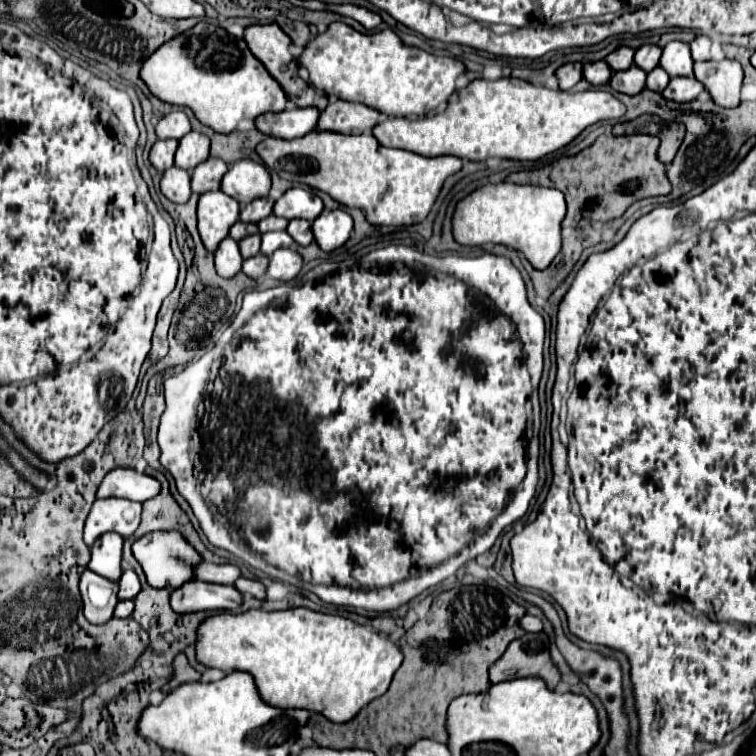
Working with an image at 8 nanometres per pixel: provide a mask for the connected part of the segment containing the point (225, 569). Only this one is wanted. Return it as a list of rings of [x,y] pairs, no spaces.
[[[199,562],[193,566],[193,576],[203,582],[213,584],[233,584],[239,578],[239,568],[233,564],[211,564],[211,562]]]

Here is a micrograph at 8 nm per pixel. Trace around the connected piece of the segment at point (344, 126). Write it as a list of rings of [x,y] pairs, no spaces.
[[[333,100],[321,112],[317,130],[335,130],[341,134],[367,134],[377,126],[381,114],[365,104]]]

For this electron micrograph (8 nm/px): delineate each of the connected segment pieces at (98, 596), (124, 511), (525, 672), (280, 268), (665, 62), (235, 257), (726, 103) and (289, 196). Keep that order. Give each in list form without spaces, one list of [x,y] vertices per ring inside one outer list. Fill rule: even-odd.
[[[91,570],[81,574],[81,598],[83,598],[83,614],[91,624],[105,624],[113,618],[113,610],[117,606],[119,584],[107,580]]]
[[[125,498],[95,500],[85,522],[85,544],[91,546],[105,532],[117,532],[123,538],[133,536],[141,520],[141,504]]]
[[[545,632],[525,634],[509,644],[505,654],[489,668],[491,682],[539,676],[551,690],[561,682],[561,672],[549,654],[549,636]]]
[[[291,248],[275,250],[269,256],[267,276],[275,278],[275,280],[281,280],[281,282],[289,282],[299,274],[301,266],[303,266],[303,258],[297,250],[291,250]]]
[[[669,42],[663,48],[659,66],[665,68],[669,76],[693,76],[693,58],[689,54],[689,44]]]
[[[227,236],[219,248],[215,250],[215,268],[217,268],[217,274],[223,276],[223,278],[231,278],[235,276],[239,270],[241,270],[241,252],[239,252],[239,246],[237,242]]]
[[[723,58],[719,62],[695,62],[695,78],[703,82],[711,98],[723,108],[735,108],[741,102],[743,68],[737,60]]]
[[[303,188],[287,190],[273,208],[273,214],[283,216],[287,220],[305,218],[313,222],[323,212],[323,200],[315,192],[307,192]]]

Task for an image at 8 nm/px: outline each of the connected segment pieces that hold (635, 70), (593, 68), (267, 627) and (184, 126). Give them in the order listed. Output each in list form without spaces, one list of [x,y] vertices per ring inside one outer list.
[[[631,66],[629,70],[615,72],[609,84],[617,92],[635,96],[635,94],[639,94],[645,88],[645,78],[647,78],[647,72],[645,70],[641,70],[639,66]]]
[[[599,60],[599,62],[589,62],[583,66],[583,78],[589,80],[593,86],[601,86],[601,84],[607,84],[609,78],[611,78],[611,70],[609,70],[609,64],[605,64],[605,60]]]
[[[289,608],[281,612],[223,612],[207,618],[197,632],[197,660],[211,668],[253,674],[267,704],[305,708],[321,712],[331,722],[349,722],[365,704],[389,690],[403,654],[397,642],[349,618]]]
[[[183,110],[169,112],[157,124],[157,138],[161,138],[161,140],[165,140],[165,138],[177,138],[179,140],[189,132],[191,132],[191,124],[189,124],[189,118]]]

